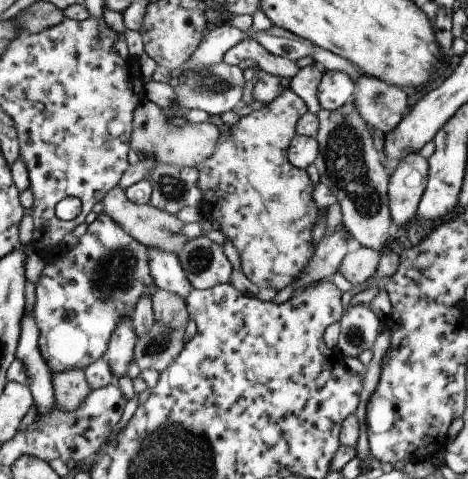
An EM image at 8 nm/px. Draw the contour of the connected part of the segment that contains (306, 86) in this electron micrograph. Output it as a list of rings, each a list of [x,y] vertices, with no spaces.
[[[317,63],[301,68],[301,71],[291,79],[290,87],[307,103],[309,111],[318,114],[321,111],[318,93],[325,70]]]

